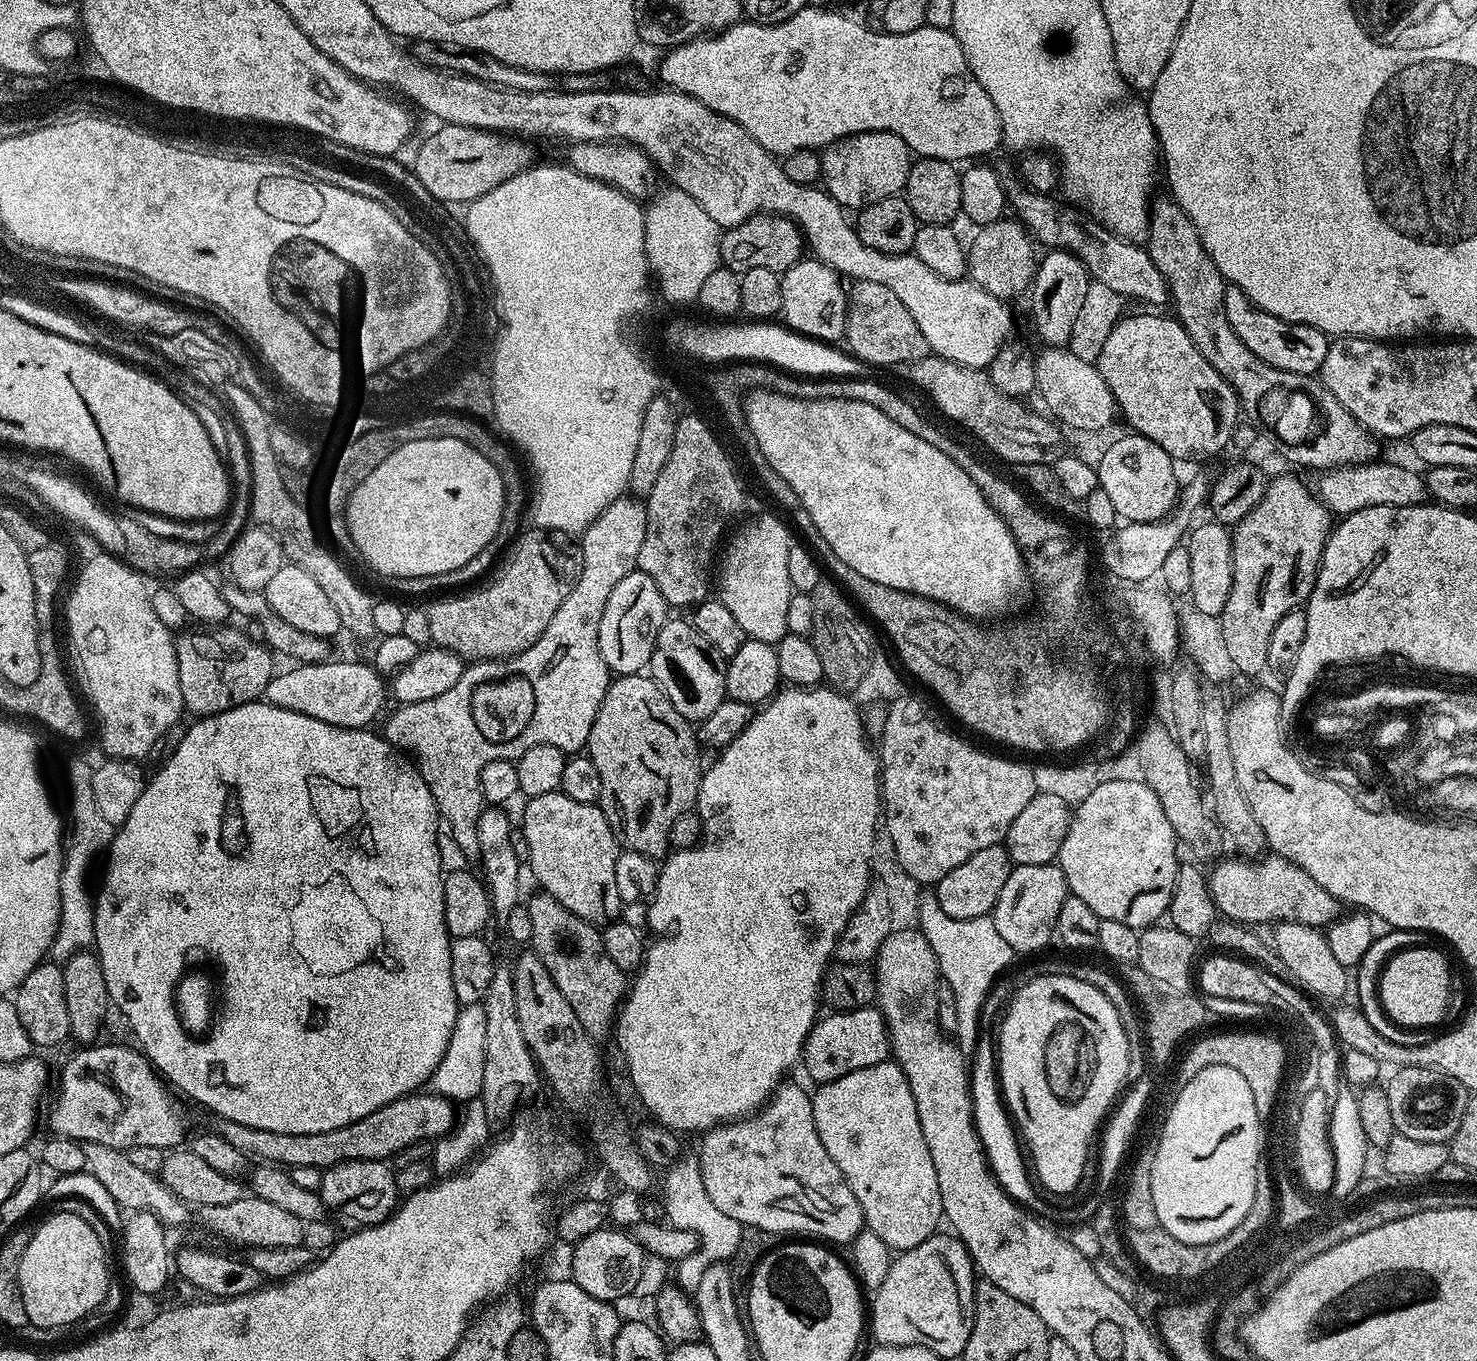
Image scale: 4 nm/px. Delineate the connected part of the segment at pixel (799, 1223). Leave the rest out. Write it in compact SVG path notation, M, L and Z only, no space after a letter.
M781 1083L759 1112L742 1120L734 1120L732 1123L718 1128L710 1128L703 1133L701 1140L704 1141L698 1148L698 1155L702 1182L706 1182L706 1194L710 1194L714 1206L718 1206L718 1210L722 1210L722 1214L734 1218L745 1229L757 1228L760 1232L805 1232L808 1235L805 1237L819 1238L832 1246L837 1246L836 1244L851 1245L852 1239L859 1232L865 1231L864 1211L862 1206L858 1206L858 1198L854 1198L854 1190L850 1190L846 1178L842 1178L842 1170L838 1170L838 1166L834 1166L834 1158L830 1158L830 1154L826 1154L826 1146L822 1146L822 1138L818 1138L818 1126L814 1126L814 1110L812 1109L809 1089L806 1090L799 1088L796 1084L788 1083Z

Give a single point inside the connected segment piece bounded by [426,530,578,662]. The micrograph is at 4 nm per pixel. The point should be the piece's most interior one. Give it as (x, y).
(504, 618)

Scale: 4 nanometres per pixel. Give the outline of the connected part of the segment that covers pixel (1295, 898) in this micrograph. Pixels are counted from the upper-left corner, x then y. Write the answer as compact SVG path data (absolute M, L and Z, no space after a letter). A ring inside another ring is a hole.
M1264 854L1259 858L1220 858L1211 865L1207 873L1208 889L1216 911L1221 917L1238 924L1260 926L1275 925L1281 920L1298 922L1311 928L1327 929L1329 924L1340 919L1342 905L1334 894L1322 890L1302 866L1275 854Z

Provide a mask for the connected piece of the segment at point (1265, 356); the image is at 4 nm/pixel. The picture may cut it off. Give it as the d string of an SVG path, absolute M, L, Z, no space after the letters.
M1231 286L1224 289L1226 302L1226 318L1230 318L1230 326L1234 326L1234 334L1246 342L1250 354L1254 354L1262 362L1274 366L1278 370L1286 370L1290 374L1302 374L1315 377L1320 371L1322 362L1326 362L1326 350L1330 338L1322 330L1305 324L1286 322L1282 318L1274 318L1274 314L1266 314L1242 290Z

